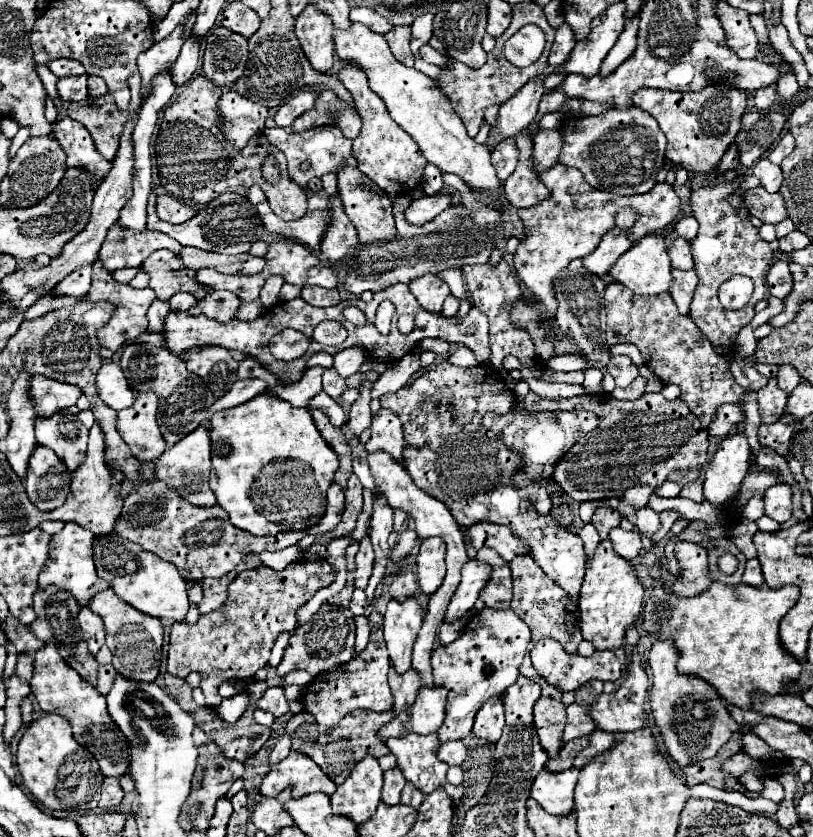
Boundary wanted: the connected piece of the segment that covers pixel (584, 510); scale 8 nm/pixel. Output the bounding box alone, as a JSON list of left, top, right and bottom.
[580,501,608,523]

